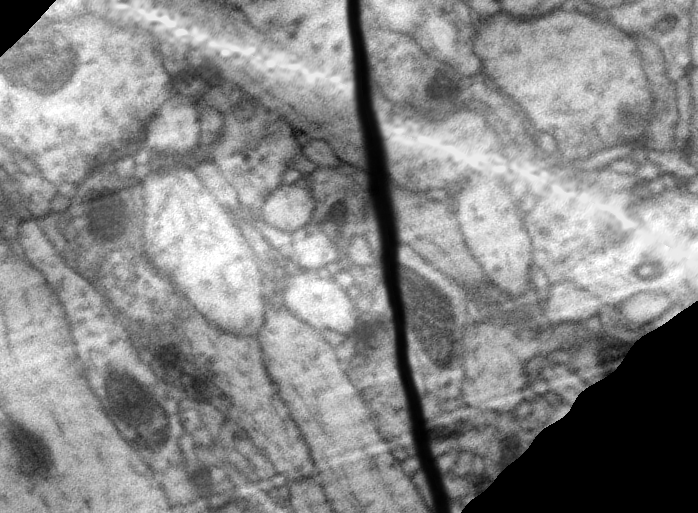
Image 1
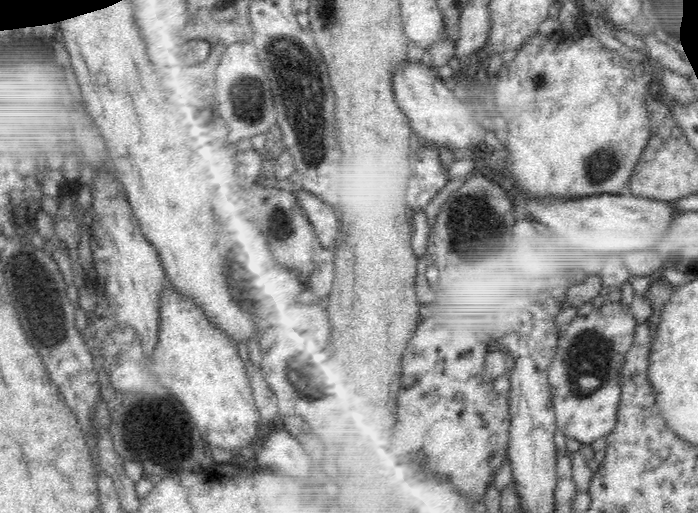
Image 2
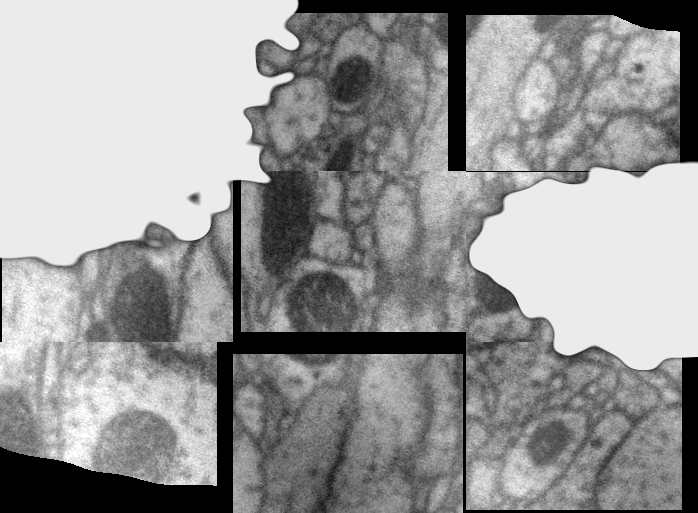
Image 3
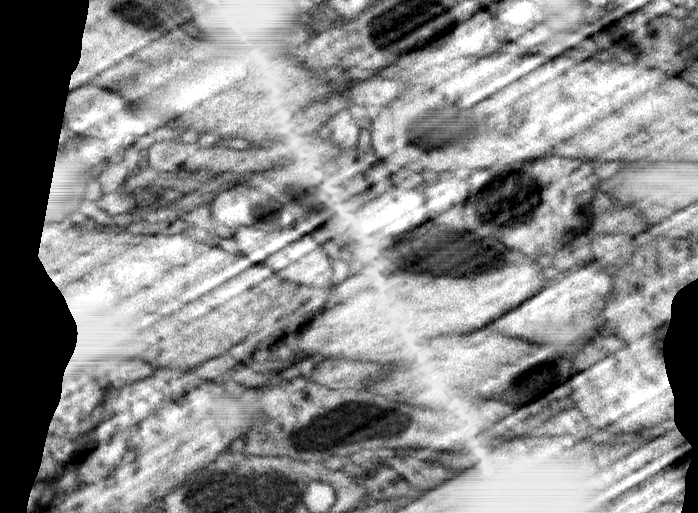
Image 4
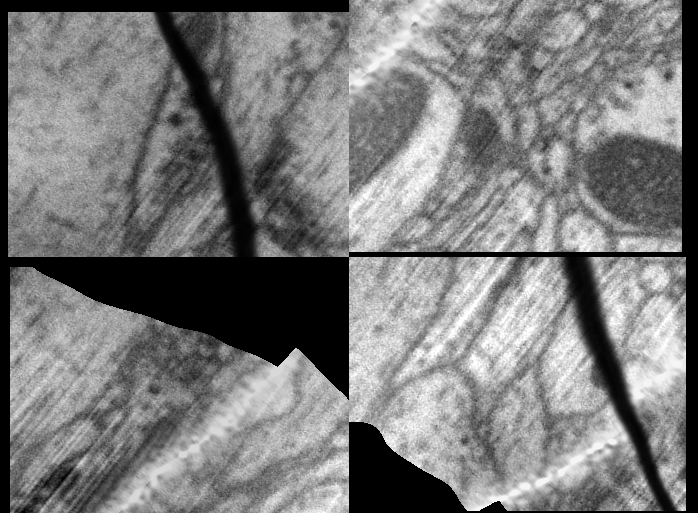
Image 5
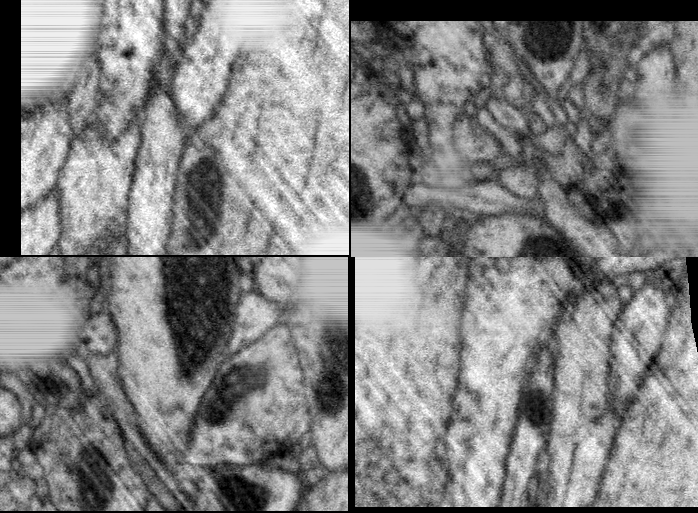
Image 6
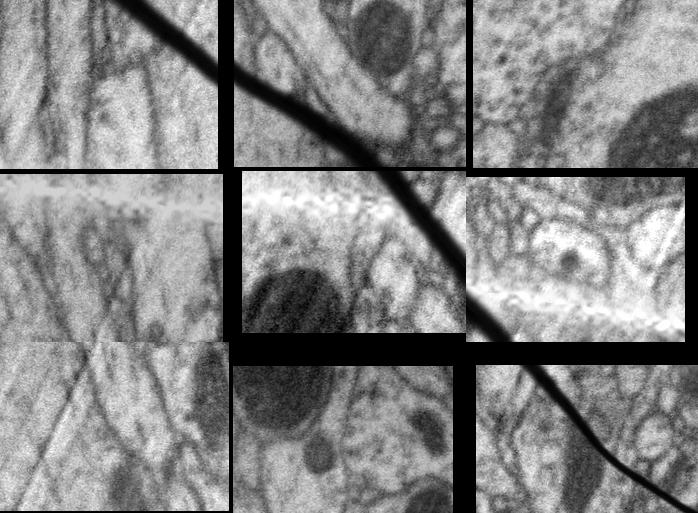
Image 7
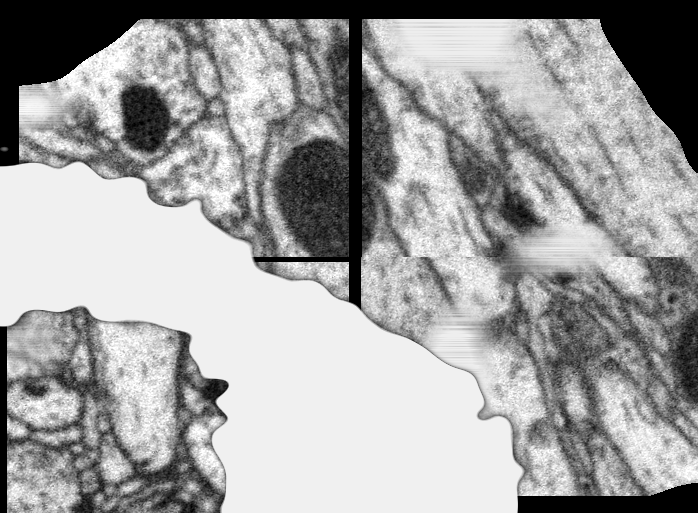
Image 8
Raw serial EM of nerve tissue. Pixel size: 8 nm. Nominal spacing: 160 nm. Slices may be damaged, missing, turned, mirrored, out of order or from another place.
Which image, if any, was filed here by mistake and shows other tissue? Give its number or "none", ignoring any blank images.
none

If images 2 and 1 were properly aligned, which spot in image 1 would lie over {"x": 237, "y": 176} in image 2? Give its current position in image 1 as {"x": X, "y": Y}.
{"x": 351, "y": 294}

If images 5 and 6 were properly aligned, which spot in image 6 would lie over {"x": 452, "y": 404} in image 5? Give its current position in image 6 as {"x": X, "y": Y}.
{"x": 98, "y": 225}

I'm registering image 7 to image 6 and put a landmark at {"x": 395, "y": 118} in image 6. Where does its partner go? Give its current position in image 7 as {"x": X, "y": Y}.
{"x": 560, "y": 101}

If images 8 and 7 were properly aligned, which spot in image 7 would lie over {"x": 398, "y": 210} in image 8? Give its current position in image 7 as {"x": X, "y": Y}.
{"x": 202, "y": 329}

